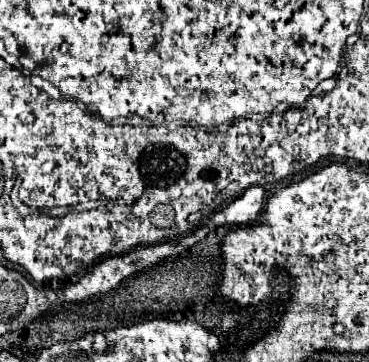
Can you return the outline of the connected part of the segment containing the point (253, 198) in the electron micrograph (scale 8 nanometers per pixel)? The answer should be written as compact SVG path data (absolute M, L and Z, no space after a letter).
M248 187L234 203L230 203L228 207L213 216L216 219L216 226L224 226L224 223L228 223L228 225L246 225L246 223L252 223L252 221L256 221L260 217L262 203L264 203L264 189L262 187Z

